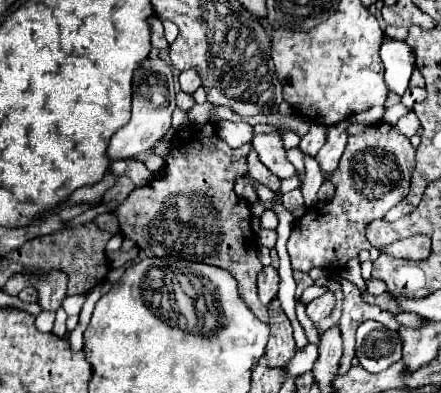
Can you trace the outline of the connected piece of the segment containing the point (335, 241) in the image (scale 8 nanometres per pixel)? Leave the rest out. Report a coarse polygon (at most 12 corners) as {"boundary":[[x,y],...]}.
{"boundary":[[397,125],[351,135],[337,187],[293,223],[291,267],[341,271],[407,195]]}

